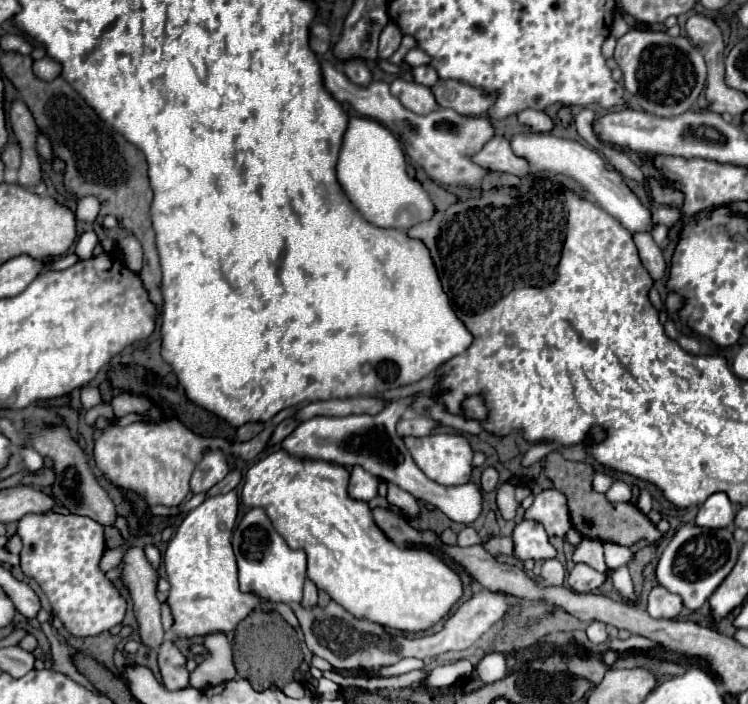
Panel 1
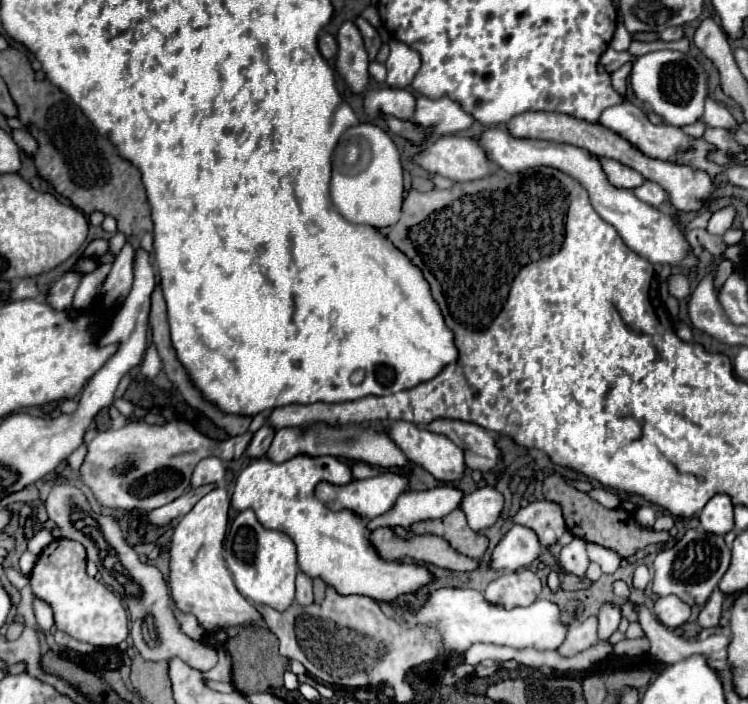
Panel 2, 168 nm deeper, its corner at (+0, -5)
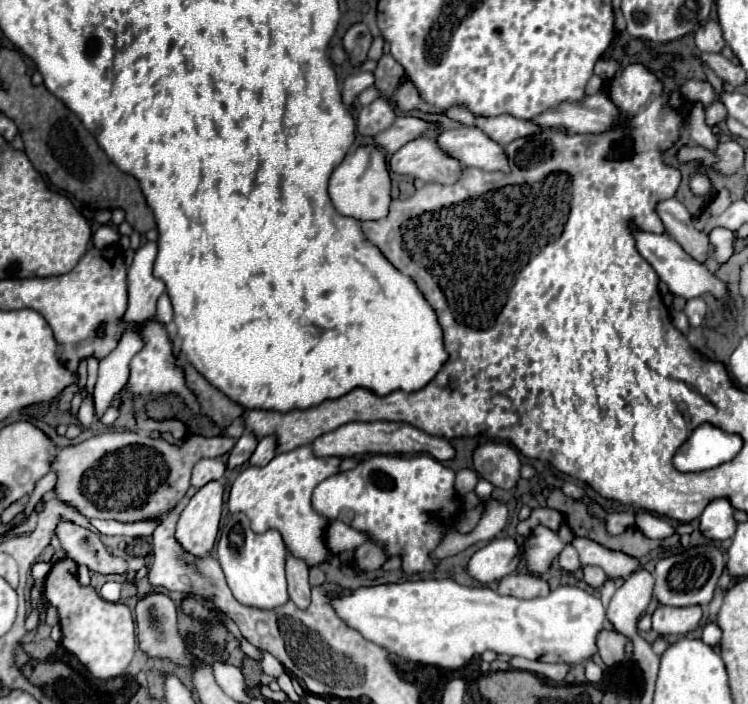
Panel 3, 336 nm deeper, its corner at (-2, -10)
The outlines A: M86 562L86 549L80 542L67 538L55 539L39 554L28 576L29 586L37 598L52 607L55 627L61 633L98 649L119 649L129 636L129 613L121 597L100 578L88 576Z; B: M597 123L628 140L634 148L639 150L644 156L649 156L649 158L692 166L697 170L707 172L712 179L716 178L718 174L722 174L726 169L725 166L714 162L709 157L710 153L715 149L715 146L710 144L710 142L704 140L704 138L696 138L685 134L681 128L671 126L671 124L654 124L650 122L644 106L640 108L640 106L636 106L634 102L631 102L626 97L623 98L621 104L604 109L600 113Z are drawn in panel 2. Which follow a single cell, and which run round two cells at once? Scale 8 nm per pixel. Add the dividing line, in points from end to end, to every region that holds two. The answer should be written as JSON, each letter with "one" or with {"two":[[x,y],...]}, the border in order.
{"A":"one","B":"one"}

